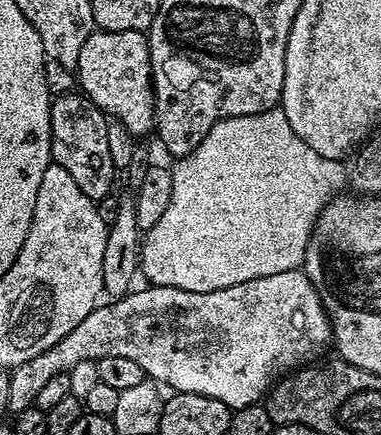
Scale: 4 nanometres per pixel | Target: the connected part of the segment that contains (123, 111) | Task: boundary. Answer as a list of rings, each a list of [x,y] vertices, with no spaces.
[[[95,29],[88,41],[84,41],[84,49],[80,49],[76,83],[81,94],[92,100],[110,119],[119,119],[130,135],[141,137],[154,131],[154,78],[150,76],[150,41],[143,32]]]

